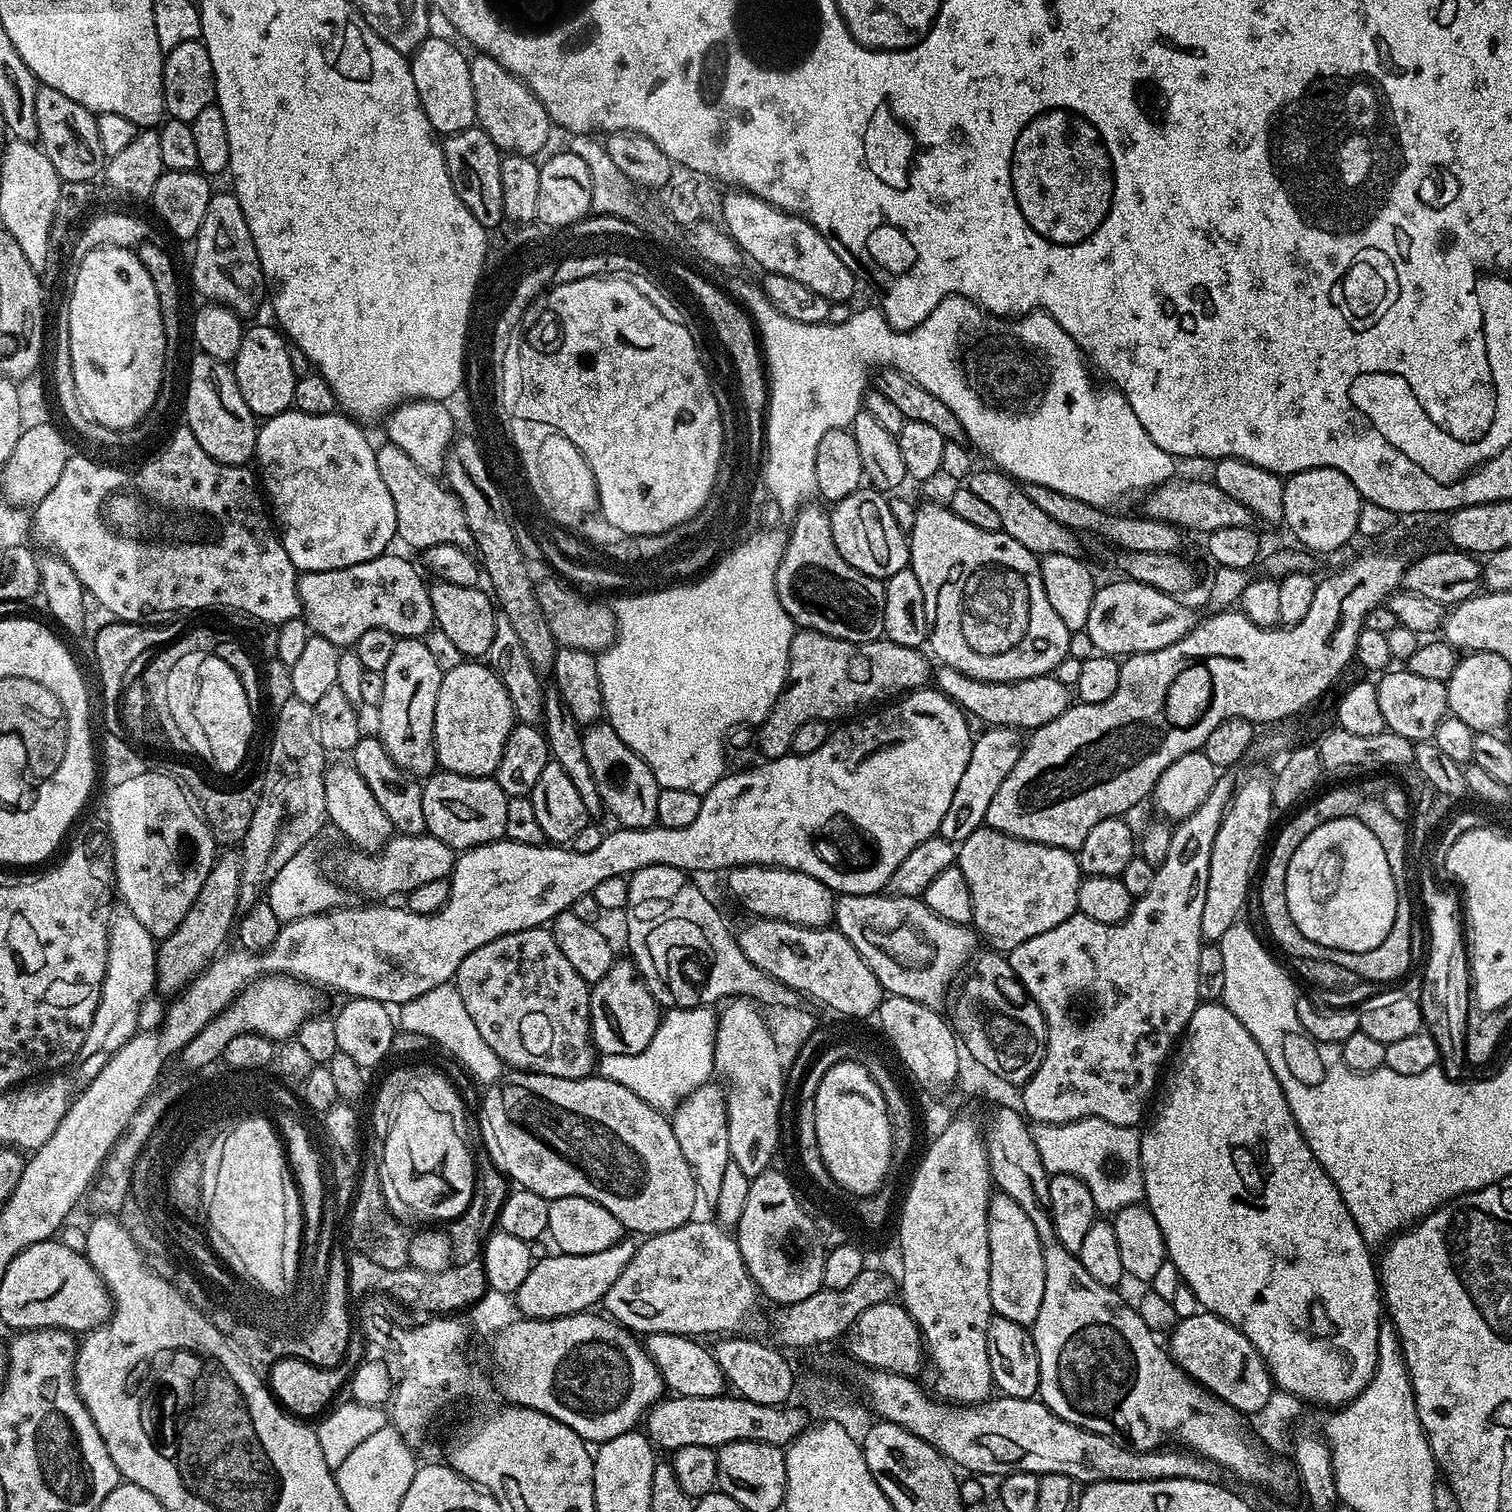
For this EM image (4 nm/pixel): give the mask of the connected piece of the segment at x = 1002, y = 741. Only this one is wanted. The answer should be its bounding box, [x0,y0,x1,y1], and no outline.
[939,727,1026,846]

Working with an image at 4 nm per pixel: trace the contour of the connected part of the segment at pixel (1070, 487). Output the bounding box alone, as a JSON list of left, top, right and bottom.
[726,280,1177,518]

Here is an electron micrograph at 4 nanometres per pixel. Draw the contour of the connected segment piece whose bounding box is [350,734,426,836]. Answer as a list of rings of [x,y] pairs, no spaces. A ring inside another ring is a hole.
[[[361,735],[350,753],[352,767],[362,774],[366,786],[374,794],[378,806],[382,806],[383,813],[392,823],[395,831],[401,836],[422,836],[426,832],[426,814],[422,814],[422,784],[415,776],[409,776],[396,763],[390,754],[386,754],[386,746],[379,735]]]

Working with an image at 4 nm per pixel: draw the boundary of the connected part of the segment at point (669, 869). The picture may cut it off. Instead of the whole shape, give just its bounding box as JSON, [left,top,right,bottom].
[628,866,802,1009]

